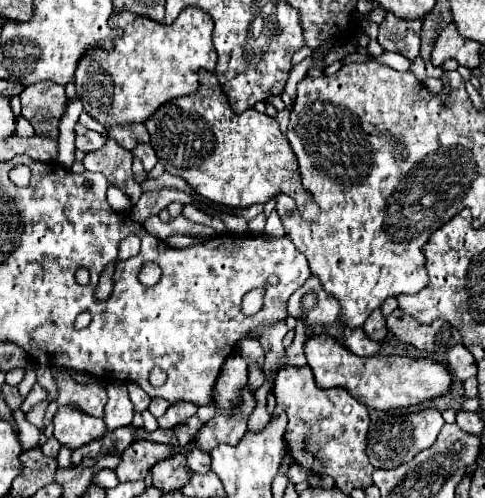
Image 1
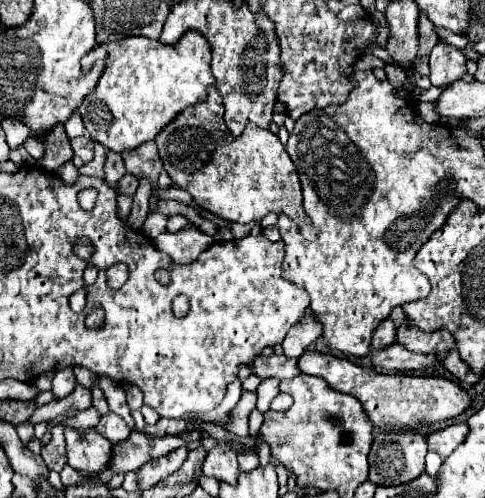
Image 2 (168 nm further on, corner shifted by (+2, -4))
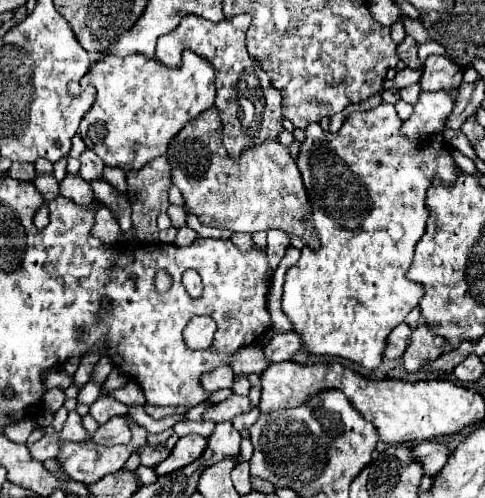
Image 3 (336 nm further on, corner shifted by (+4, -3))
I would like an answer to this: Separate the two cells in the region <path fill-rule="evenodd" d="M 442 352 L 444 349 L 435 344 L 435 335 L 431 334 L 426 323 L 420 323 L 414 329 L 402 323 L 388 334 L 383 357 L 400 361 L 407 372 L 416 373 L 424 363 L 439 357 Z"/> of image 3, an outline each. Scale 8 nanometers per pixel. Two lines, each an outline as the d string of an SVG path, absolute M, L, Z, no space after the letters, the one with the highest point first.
M423 322L412 329L400 363L407 372L416 373L424 367L424 363L439 357L442 352L444 349L435 344L435 335Z
M405 323L398 324L396 328L393 328L388 334L386 343L384 343L383 357L399 362L402 359L405 347L407 347L411 333L412 328Z

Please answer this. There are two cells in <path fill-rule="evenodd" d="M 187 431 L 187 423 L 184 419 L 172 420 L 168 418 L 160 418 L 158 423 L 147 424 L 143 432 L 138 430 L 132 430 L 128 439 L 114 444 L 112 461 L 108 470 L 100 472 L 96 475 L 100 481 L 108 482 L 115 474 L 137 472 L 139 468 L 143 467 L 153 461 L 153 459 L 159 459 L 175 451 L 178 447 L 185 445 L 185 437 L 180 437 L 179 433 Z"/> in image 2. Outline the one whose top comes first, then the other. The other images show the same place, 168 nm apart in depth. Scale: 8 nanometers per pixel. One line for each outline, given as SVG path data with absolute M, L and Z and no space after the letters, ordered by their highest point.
M160 418L158 423L147 424L144 432L153 436L179 435L182 431L187 431L187 423L184 419L172 420Z
M132 430L128 439L114 444L112 461L108 470L96 475L100 481L108 482L115 474L137 472L153 461L185 445L185 437L180 435L153 436L146 432Z

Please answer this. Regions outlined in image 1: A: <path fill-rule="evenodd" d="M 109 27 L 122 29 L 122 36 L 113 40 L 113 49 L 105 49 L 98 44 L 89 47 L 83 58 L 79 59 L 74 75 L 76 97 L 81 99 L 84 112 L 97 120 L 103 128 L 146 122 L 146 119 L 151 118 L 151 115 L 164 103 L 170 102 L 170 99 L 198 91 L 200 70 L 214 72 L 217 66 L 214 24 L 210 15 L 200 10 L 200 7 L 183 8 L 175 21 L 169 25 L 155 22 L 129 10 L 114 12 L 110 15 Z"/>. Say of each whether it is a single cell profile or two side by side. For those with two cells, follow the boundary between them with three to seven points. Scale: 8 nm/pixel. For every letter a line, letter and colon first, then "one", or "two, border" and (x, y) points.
A: one

